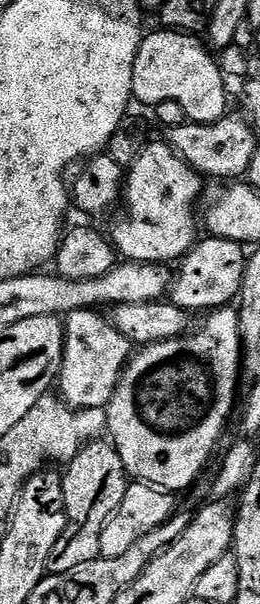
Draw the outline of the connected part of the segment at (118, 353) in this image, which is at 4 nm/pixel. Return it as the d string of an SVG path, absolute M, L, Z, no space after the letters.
M78 309L65 317L63 362L59 367L57 393L74 410L106 409L120 375L133 356L133 342L101 314L94 309Z

